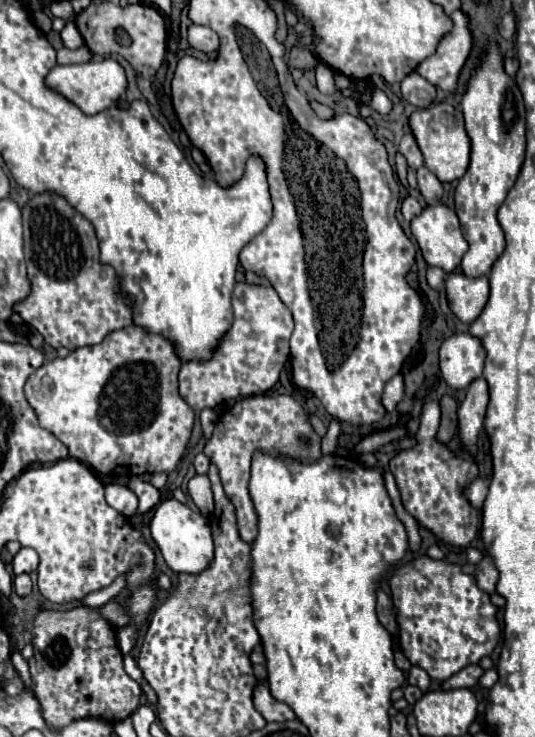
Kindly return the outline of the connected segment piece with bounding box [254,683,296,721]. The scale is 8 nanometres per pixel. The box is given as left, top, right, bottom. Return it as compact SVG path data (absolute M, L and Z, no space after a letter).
M258 683L256 687L256 695L254 695L254 703L256 703L256 709L260 711L260 715L264 715L266 721L290 721L290 719L296 719L294 711L282 703L282 701L276 701L268 687L268 683Z

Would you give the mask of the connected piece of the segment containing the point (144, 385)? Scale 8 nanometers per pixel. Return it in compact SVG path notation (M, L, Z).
M130 325L124 327L120 331L112 331L102 343L92 345L92 347L80 347L70 351L64 359L54 359L42 365L42 369L34 371L28 381L26 381L26 399L30 403L30 407L34 409L40 427L48 429L50 433L54 433L70 451L72 459L78 459L86 465L90 465L92 469L104 473L104 475L120 475L120 477L136 477L136 475L144 475L144 473L170 473L178 467L182 453L188 445L188 439L192 435L192 425L194 425L194 411L192 407L178 395L178 371L180 371L182 361L178 359L174 345L164 339L162 335L148 335L144 329Z

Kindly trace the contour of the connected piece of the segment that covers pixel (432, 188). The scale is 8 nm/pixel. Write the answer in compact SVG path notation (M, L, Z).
M426 167L418 169L418 189L424 195L426 203L440 203L442 197L442 185L434 173L430 173Z

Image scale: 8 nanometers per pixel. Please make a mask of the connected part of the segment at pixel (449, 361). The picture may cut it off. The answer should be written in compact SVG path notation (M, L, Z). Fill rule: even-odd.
M468 333L448 337L440 347L440 369L444 381L452 389L466 389L474 379L482 377L484 347Z

